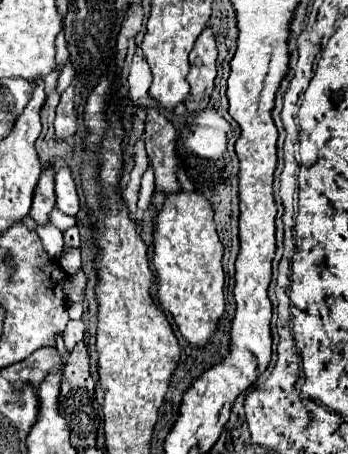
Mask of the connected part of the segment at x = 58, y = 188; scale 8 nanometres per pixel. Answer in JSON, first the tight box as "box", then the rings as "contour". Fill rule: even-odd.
{"box":[55,166,79,216],"contour":[[[67,166],[59,168],[55,174],[55,208],[69,216],[75,216],[79,212],[77,186]]]}

